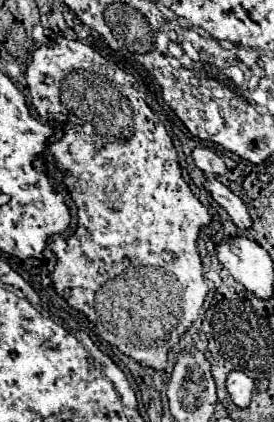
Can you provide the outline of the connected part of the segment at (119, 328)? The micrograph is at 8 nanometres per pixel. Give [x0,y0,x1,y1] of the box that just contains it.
[26,37,212,371]

